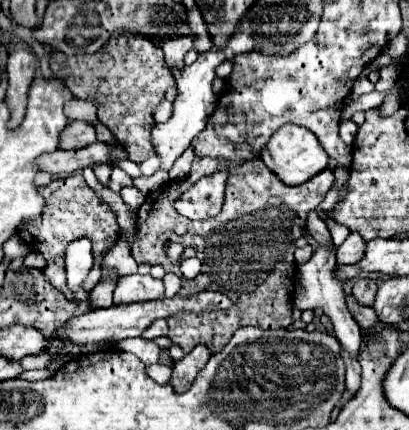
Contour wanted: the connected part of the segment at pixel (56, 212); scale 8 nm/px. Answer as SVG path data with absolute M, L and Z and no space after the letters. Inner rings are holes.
M74 173L66 179L54 179L52 183L48 183L46 187L40 187L38 193L44 197L44 209L38 217L26 219L20 225L18 235L24 239L24 243L40 253L46 259L46 267L42 269L44 277L66 295L66 299L72 299L72 291L66 285L66 273L64 273L64 249L66 245L72 241L72 235L84 235L94 243L94 267L88 273L88 277L84 279L82 289L84 291L92 291L94 285L100 281L100 263L102 263L102 253L108 249L108 245L112 245L112 241L116 241L116 237L120 235L120 227L116 221L116 215L112 215L109 205L102 203L96 193L86 185L84 177L80 173Z

